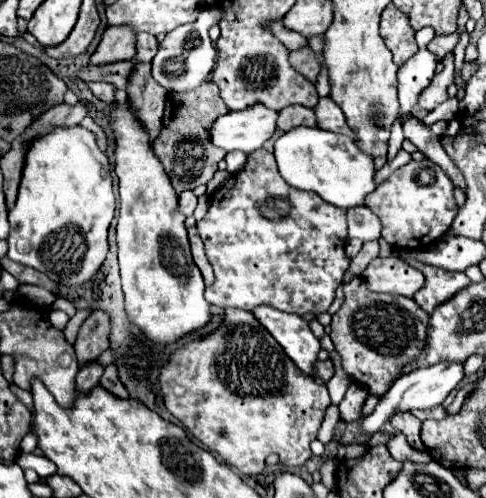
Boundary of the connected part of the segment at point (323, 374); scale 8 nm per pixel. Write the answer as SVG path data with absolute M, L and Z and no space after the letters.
M330 359L327 361L317 360L314 368L317 376L319 376L325 383L328 382L335 373L333 363Z

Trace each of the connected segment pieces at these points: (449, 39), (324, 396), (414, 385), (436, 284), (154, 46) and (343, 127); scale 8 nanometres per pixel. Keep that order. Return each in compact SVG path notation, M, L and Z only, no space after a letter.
M459 30L452 34L444 34L444 36L438 34L438 36L428 44L428 50L440 60L440 58L444 58L446 52L452 52L452 50L454 50L458 38L460 38Z
M238 308L226 310L222 326L212 336L176 350L160 372L160 386L170 414L176 416L194 438L242 474L260 474L270 454L278 454L286 466L304 464L312 456L310 442L318 436L324 412L330 406L328 388L298 370L298 366L286 358L282 346L254 320L254 314Z
M442 362L442 364L434 364L428 368L418 368L412 370L404 376L400 376L394 386L380 398L380 402L376 404L374 412L362 416L358 420L358 428L362 434L366 436L374 436L386 422L390 422L390 418L396 412L410 412L410 410L426 410L426 408L434 408L438 404L444 402L444 398L458 386L458 382L464 378L462 372L462 364L456 362Z
M408 260L416 270L420 270L426 278L424 286L414 294L414 300L424 312L432 312L438 304L452 298L458 290L462 290L466 284L470 284L468 276L464 272L448 272L442 268L434 268L416 260Z
M140 32L136 34L136 60L142 64L150 64L152 58L156 56L158 50L158 40L152 34Z
M320 98L318 104L312 110L316 114L316 120L318 120L320 128L340 132L340 134L352 134L348 124L346 124L346 118L344 118L342 110L332 102L332 98Z

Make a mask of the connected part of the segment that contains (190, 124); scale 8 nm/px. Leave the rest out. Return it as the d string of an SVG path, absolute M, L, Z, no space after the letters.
M206 80L200 88L196 88L196 92L172 92L168 94L168 102L166 102L166 112L164 112L164 128L158 136L158 140L154 140L152 150L154 156L162 162L164 172L168 174L172 188L180 194L184 190L194 190L200 184L208 184L212 180L212 176L218 170L218 162L226 156L226 152L222 152L220 148L214 148L210 144L210 138L206 136L206 128L212 124L212 120L216 120L218 116L226 114L228 108L224 104L224 100L220 98L218 86L212 80Z

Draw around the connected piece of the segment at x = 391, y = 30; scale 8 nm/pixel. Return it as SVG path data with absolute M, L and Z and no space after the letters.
M388 4L380 18L380 36L386 48L394 56L394 64L402 66L410 56L418 52L418 44L414 40L414 28L408 22L408 16L400 12L394 4Z

